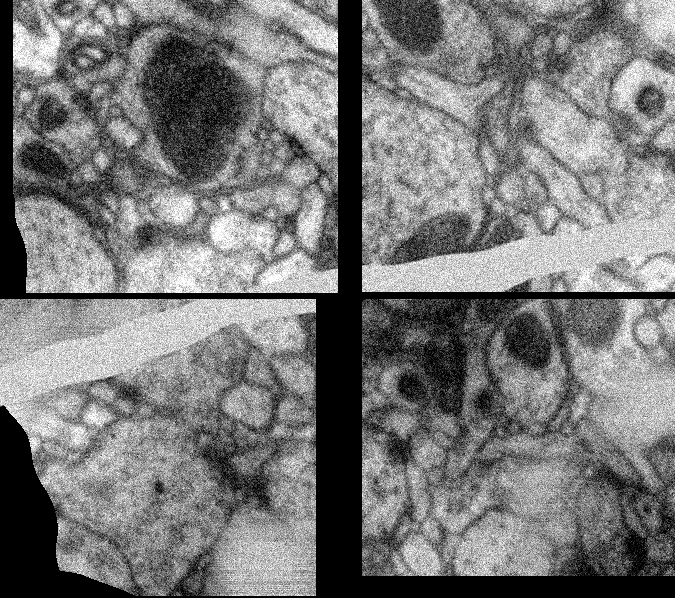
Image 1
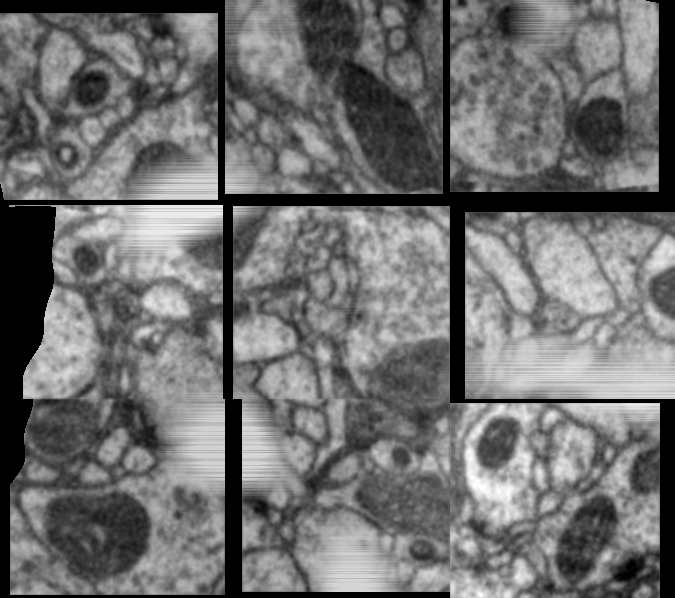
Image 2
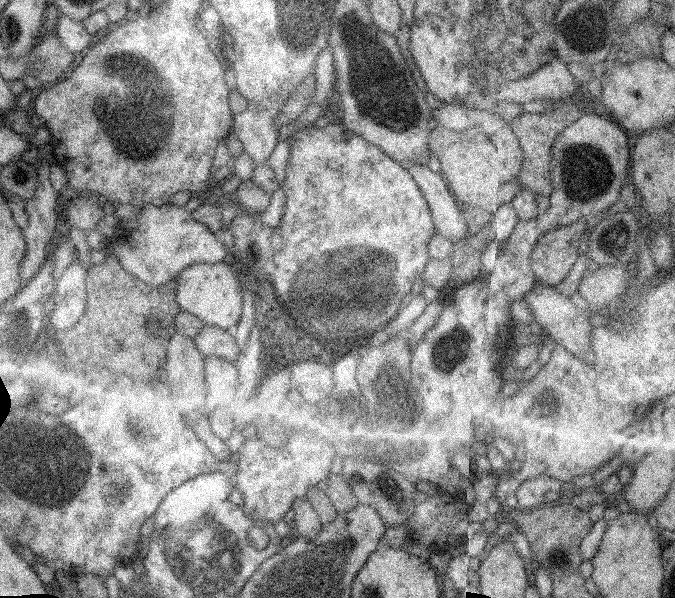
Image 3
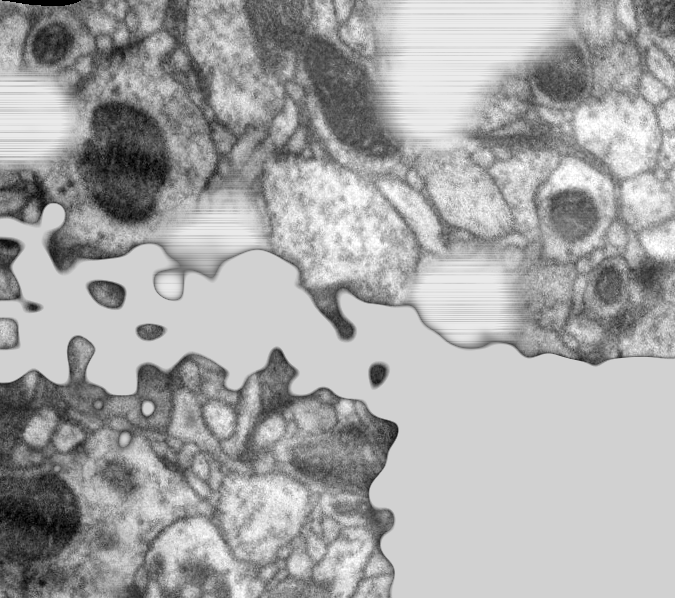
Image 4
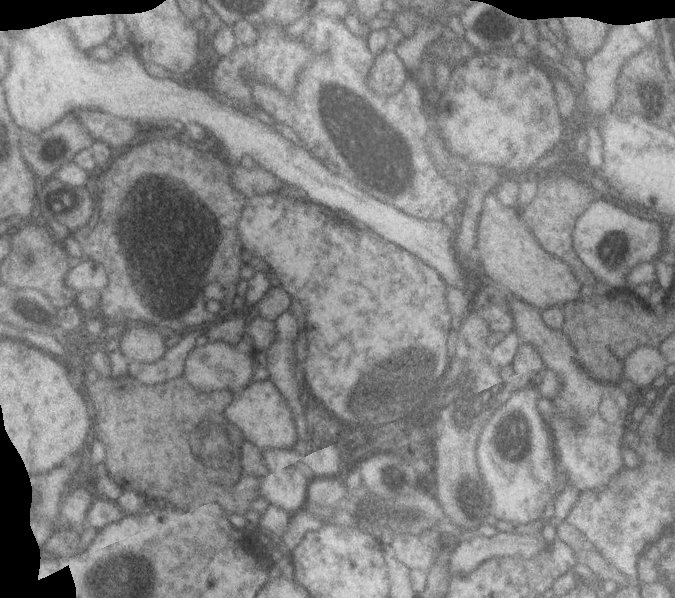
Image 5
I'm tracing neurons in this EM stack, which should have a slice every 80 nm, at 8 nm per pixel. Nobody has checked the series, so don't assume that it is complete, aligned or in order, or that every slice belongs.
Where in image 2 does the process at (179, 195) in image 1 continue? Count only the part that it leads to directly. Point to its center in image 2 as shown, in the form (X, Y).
(165, 301)

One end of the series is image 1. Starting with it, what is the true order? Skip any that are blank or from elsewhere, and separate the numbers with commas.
1, 5, 2, 4, 3

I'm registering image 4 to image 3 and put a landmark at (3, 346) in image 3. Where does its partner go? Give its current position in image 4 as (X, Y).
(6, 403)

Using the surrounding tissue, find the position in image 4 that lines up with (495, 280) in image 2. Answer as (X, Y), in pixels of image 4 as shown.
(395, 213)

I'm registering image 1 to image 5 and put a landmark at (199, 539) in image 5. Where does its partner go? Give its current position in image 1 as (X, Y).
(173, 453)

